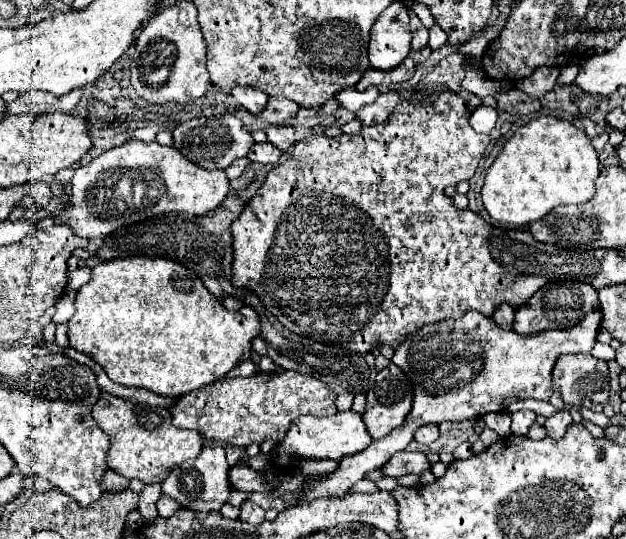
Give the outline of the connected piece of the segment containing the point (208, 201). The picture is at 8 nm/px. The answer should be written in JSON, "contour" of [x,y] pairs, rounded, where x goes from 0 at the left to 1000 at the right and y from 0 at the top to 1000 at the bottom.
{"contour":[[[203,260],[149,293],[145,304],[126,308],[113,341],[117,356],[110,382],[91,397],[91,412],[107,416],[120,438],[142,445],[171,442],[200,416],[225,412],[225,397],[331,397],[343,390],[366,356],[366,334],[356,315],[318,312],[280,275],[225,260]]]}

